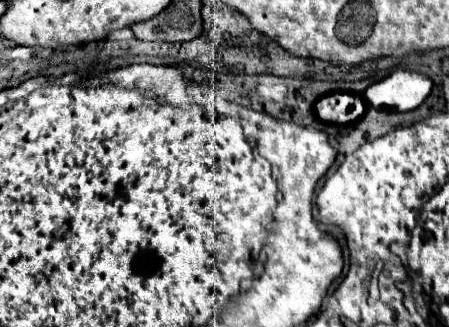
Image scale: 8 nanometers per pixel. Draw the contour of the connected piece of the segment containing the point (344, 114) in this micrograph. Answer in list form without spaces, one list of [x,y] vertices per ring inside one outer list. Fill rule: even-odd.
[[[330,93],[316,101],[314,113],[322,123],[348,125],[358,121],[366,111],[362,95],[354,93]]]

